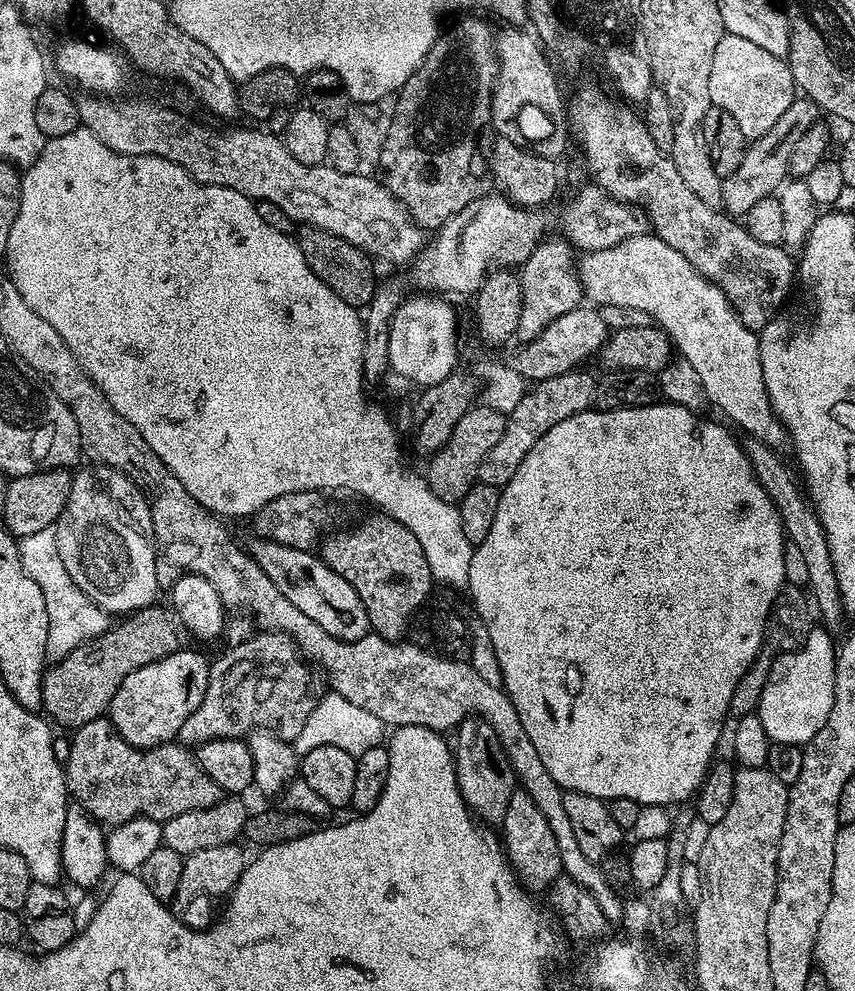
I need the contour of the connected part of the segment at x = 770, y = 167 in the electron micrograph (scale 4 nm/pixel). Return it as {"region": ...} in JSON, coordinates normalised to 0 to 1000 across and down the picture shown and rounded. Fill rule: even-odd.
{"region":[[[932,99],[920,109],[919,115],[915,115],[915,119],[910,119],[910,123],[901,127],[896,135],[891,135],[871,148],[868,163],[863,163],[863,172],[846,179],[842,184],[842,206],[850,217],[869,220],[873,212],[877,212],[877,208],[882,208],[888,201],[911,195],[912,187],[924,178],[924,154],[938,140],[938,135],[943,135],[943,131],[947,131],[947,127],[956,124],[960,117],[961,114],[951,101]]]}

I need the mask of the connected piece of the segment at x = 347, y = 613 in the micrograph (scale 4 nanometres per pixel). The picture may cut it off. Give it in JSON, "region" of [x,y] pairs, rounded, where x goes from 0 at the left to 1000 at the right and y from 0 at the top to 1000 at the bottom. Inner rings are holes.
{"region":[[[301,541],[294,544],[291,549],[288,549],[288,556],[294,564],[306,572],[325,595],[377,636],[400,647],[419,647],[434,639],[432,621],[428,620],[419,597],[398,579],[386,575],[373,560],[330,551]]]}

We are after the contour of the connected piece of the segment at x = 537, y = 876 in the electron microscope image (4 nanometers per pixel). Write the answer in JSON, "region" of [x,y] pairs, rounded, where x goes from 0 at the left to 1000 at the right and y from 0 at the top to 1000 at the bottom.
{"region":[[[612,797],[600,799],[596,813],[592,813],[592,821],[587,832],[587,851],[594,861],[594,871],[599,879],[608,885],[609,892],[619,898],[640,898],[658,881],[657,862],[653,862],[653,850],[648,846],[648,838],[643,838],[643,829],[634,822],[634,817]]]}

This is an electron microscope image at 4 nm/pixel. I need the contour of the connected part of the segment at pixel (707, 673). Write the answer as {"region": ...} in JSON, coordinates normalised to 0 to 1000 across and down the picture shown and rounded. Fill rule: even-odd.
{"region":[[[768,406],[760,410],[750,412],[724,412],[717,416],[704,416],[689,414],[677,416],[662,426],[653,426],[647,430],[611,462],[611,470],[601,482],[596,482],[594,489],[585,493],[582,503],[582,515],[578,518],[578,528],[573,530],[573,539],[564,543],[564,547],[552,554],[552,566],[550,567],[550,583],[547,584],[546,596],[552,597],[552,605],[561,613],[560,625],[573,636],[573,648],[578,648],[578,657],[582,660],[582,672],[587,672],[587,684],[589,685],[589,697],[601,708],[606,716],[606,725],[611,725],[611,733],[615,733],[615,741],[620,741],[620,749],[629,757],[634,765],[634,773],[643,777],[643,785],[653,789],[655,794],[667,799],[684,799],[695,805],[708,809],[715,809],[723,805],[742,805],[742,809],[749,812],[771,811],[787,813],[795,811],[799,807],[808,808],[814,800],[819,798],[819,790],[835,770],[839,762],[837,754],[842,751],[842,742],[847,739],[847,726],[853,726],[854,704],[858,704],[858,694],[863,688],[868,688],[868,682],[876,678],[880,671],[885,669],[889,653],[896,650],[896,635],[898,633],[898,621],[903,618],[903,609],[910,603],[910,599],[919,588],[919,567],[917,566],[917,528],[912,525],[912,519],[901,498],[891,490],[891,486],[884,481],[880,467],[874,458],[870,457],[869,447],[855,436],[855,431],[846,432],[837,424],[827,424],[827,419],[818,416],[802,414],[802,410]]]}

